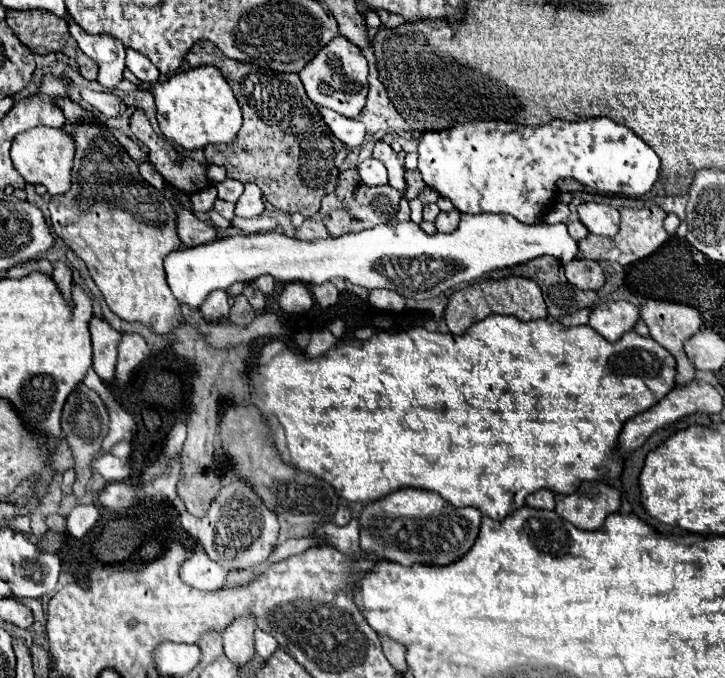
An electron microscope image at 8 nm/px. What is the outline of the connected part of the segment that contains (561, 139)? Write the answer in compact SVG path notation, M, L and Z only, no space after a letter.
M604 116L578 122L552 120L544 126L516 126L512 122L486 120L464 122L440 132L424 132L418 144L418 156L418 170L422 172L426 186L448 198L456 210L468 214L512 214L524 224L536 224L542 214L552 210L558 196L558 180L574 178L600 194L642 198L656 182L660 166L656 152L644 140Z

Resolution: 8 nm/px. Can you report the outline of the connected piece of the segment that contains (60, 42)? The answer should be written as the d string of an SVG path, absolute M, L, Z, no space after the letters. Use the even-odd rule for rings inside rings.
M8 10L6 12L6 22L8 26L14 30L14 34L20 38L20 42L24 46L28 46L32 52L38 52L38 54L48 54L48 52L62 52L66 54L68 58L74 58L76 64L78 64L78 72L88 78L88 80L96 80L98 76L98 64L88 60L86 54L80 52L76 40L70 36L68 32L68 22L60 16L54 16L52 12L46 12L46 10L26 10L26 12L18 12L18 10Z

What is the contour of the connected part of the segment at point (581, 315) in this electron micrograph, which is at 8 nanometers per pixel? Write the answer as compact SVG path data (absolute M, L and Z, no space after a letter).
M580 310L580 312L574 312L574 314L570 314L570 316L564 316L562 320L560 320L560 324L564 324L564 326L582 326L582 324L586 324L588 322L588 314L590 314L590 310Z

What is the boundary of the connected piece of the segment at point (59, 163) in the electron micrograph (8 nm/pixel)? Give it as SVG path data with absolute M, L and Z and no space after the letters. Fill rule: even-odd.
M38 126L26 132L20 132L12 140L12 162L20 176L30 184L44 184L50 196L64 194L72 184L72 158L74 158L74 142L60 128Z

